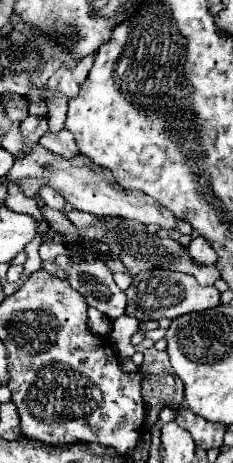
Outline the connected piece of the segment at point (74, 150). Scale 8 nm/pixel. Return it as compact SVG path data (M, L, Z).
M61 130L59 134L51 134L51 132L47 132L47 134L43 136L43 148L51 150L53 154L63 156L65 160L71 160L71 158L75 158L75 156L81 154L69 130Z

